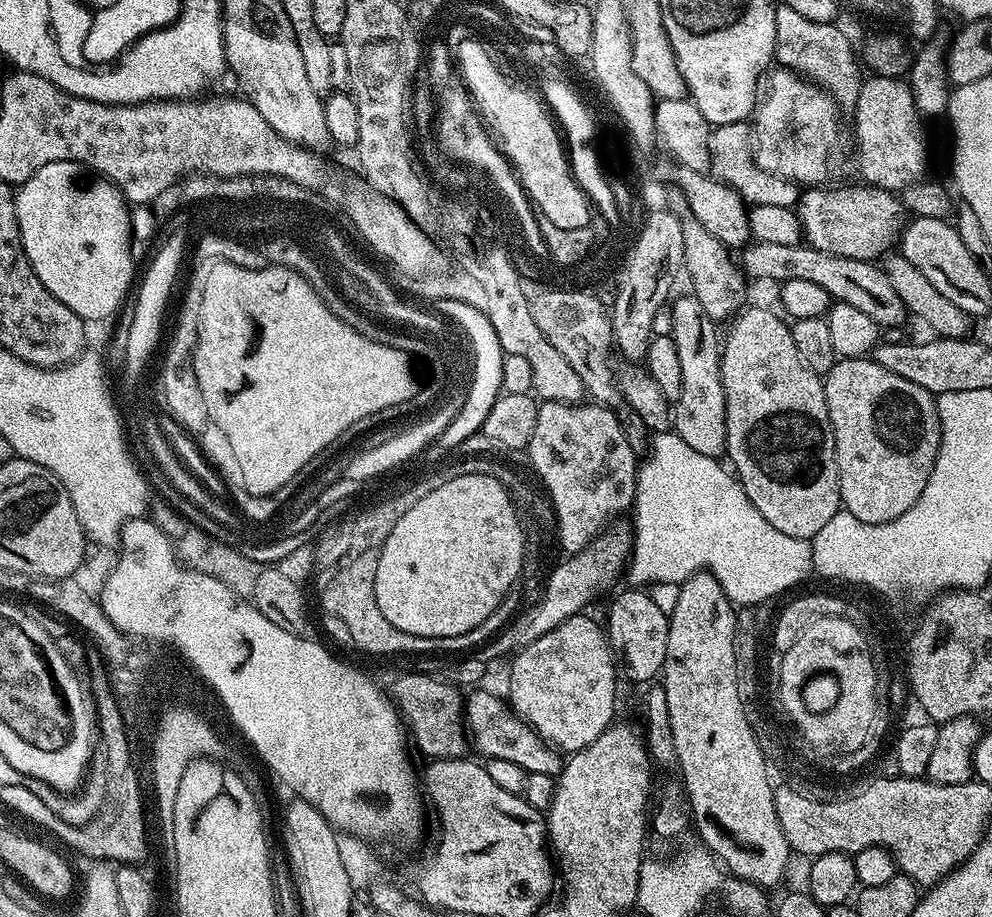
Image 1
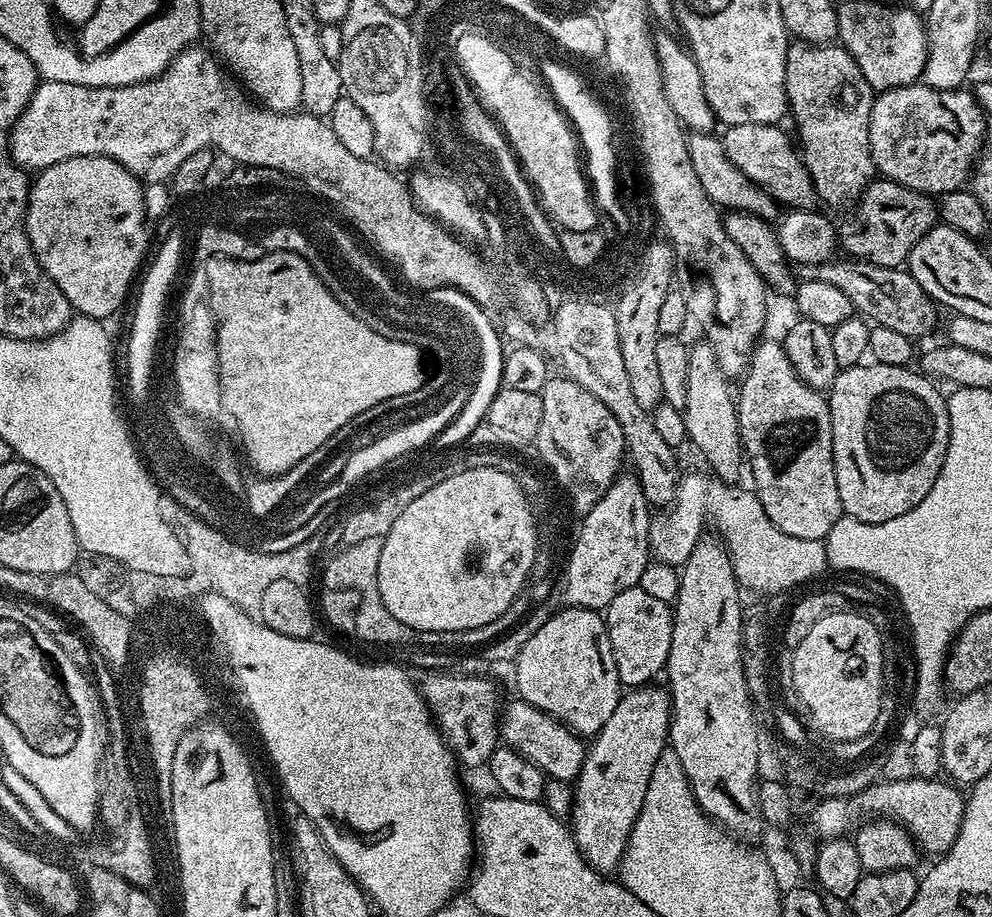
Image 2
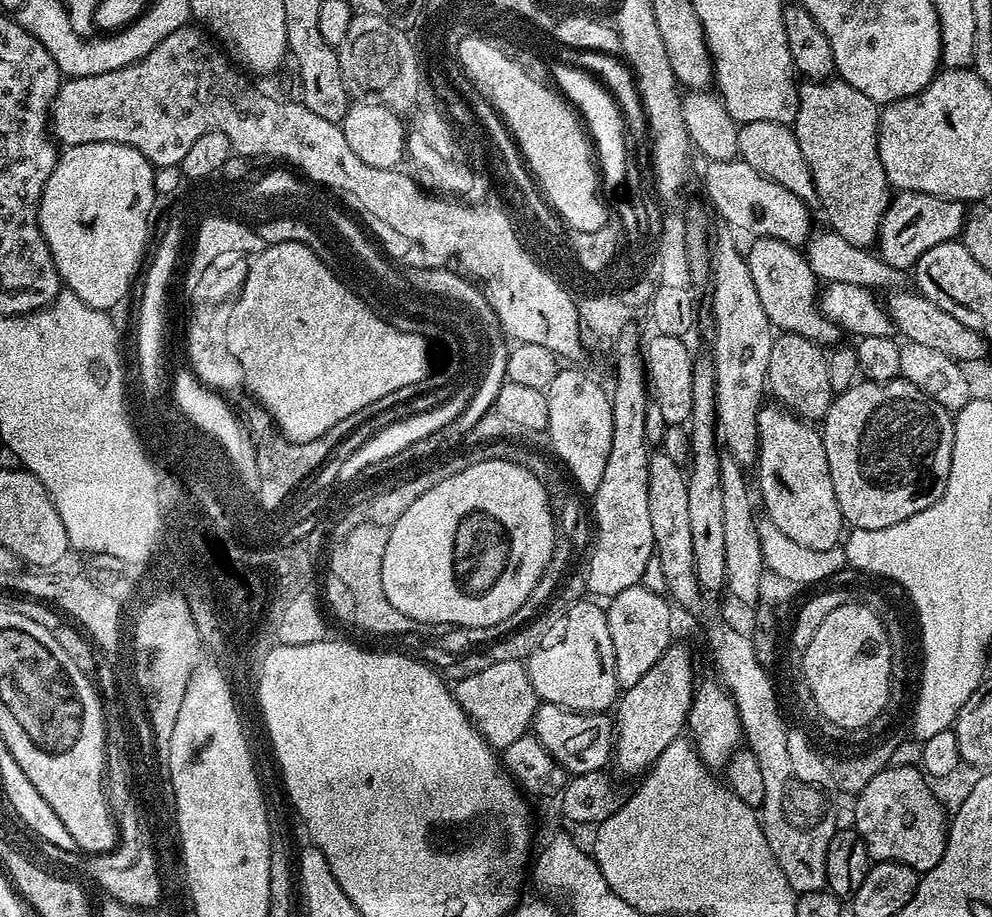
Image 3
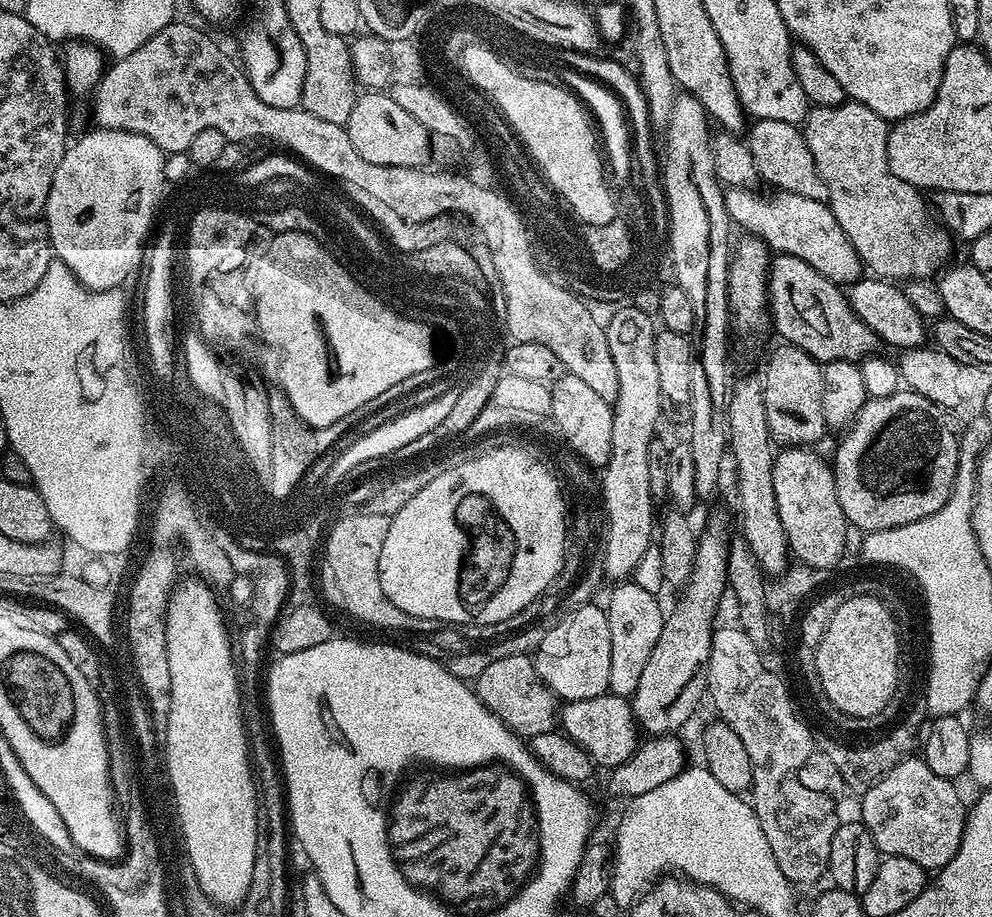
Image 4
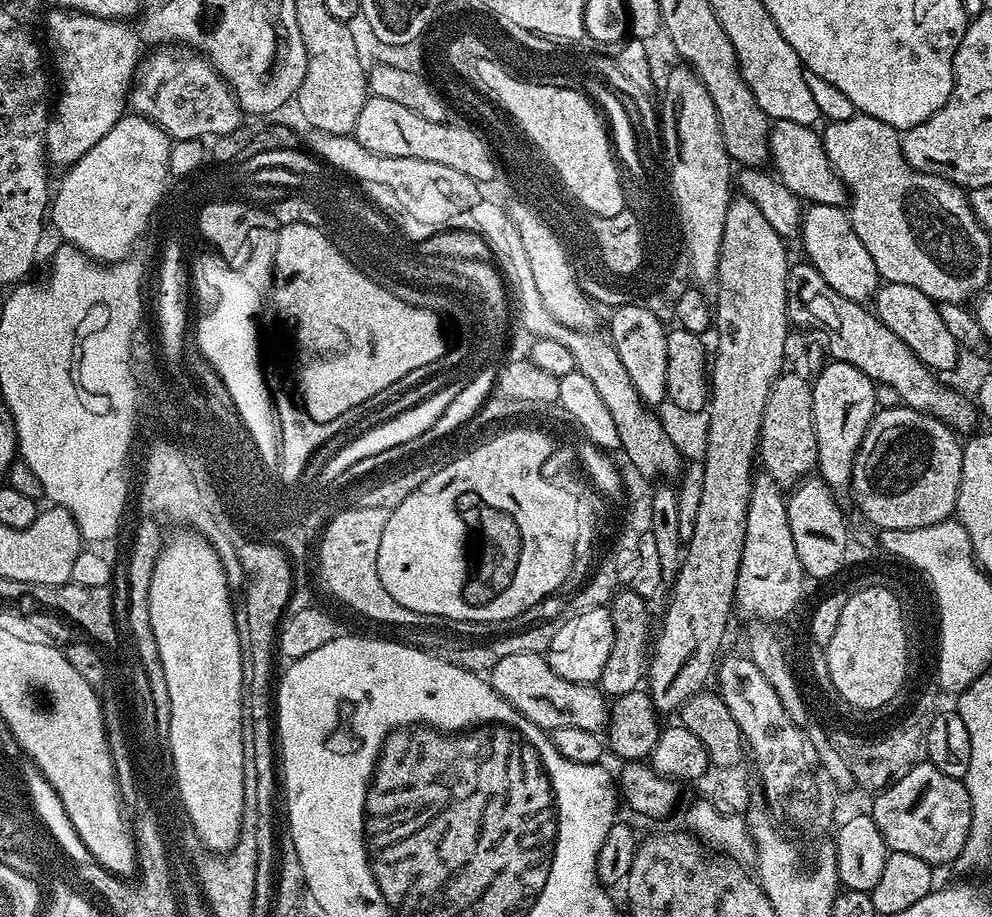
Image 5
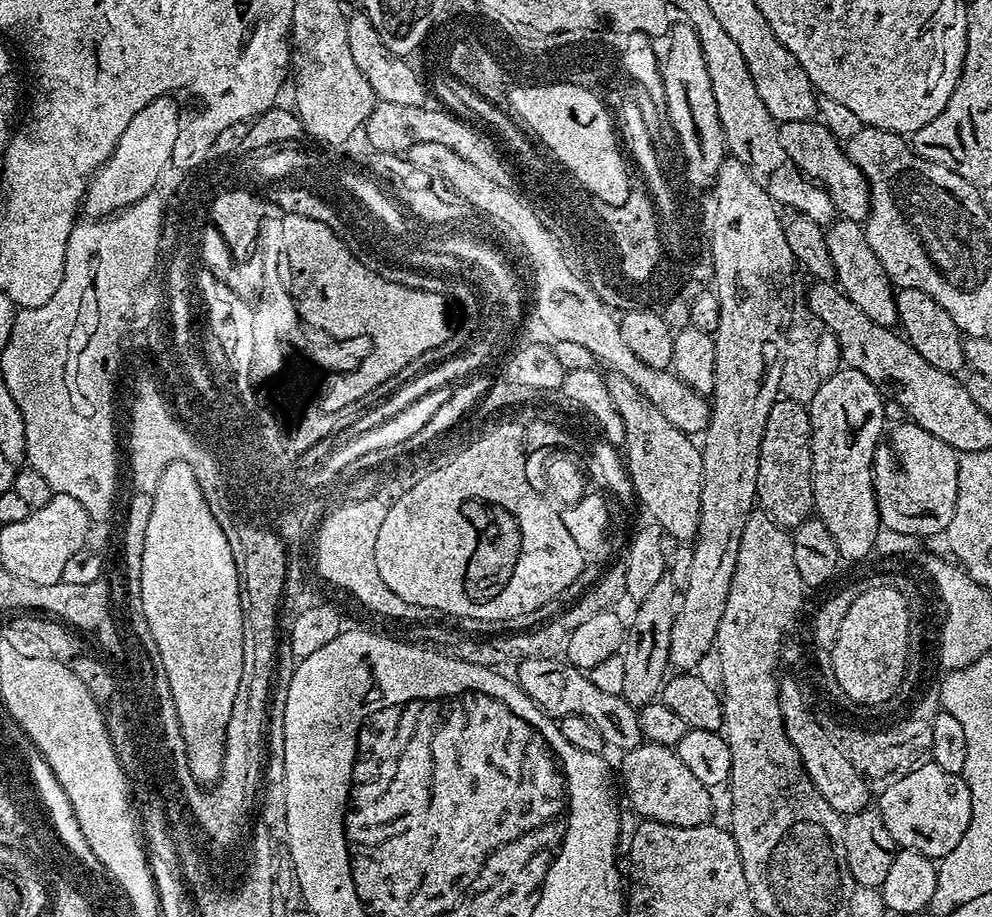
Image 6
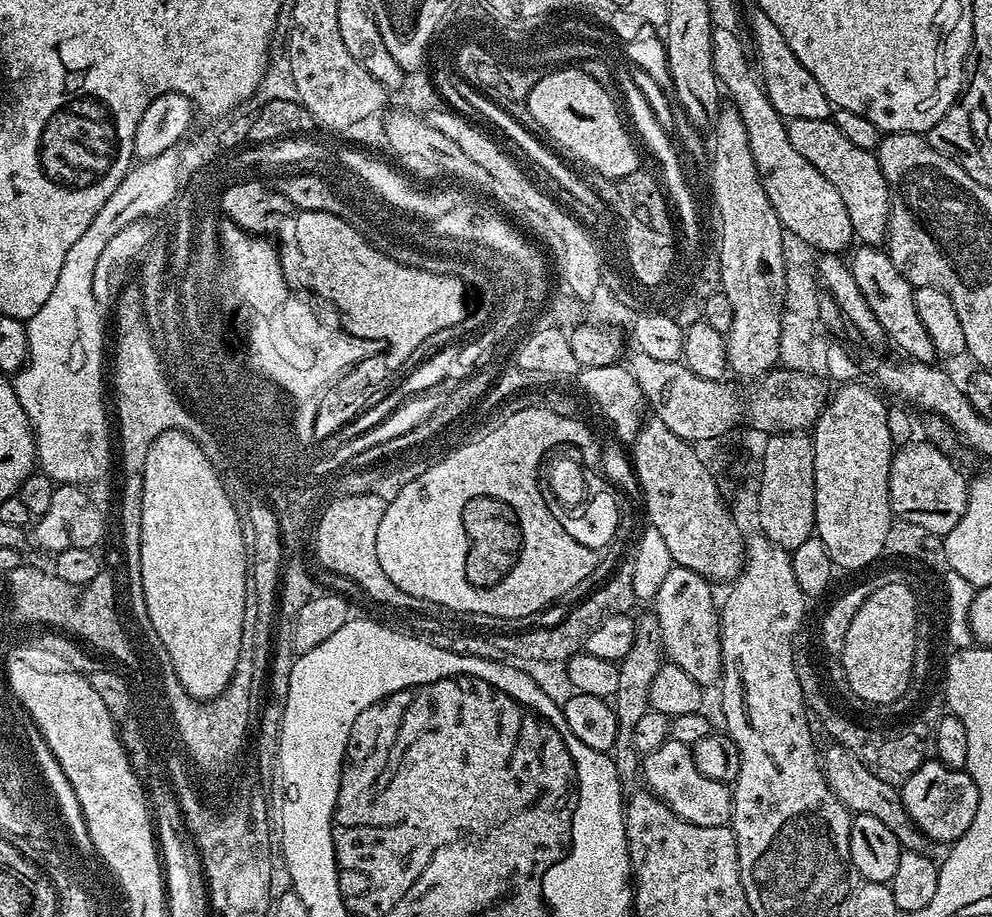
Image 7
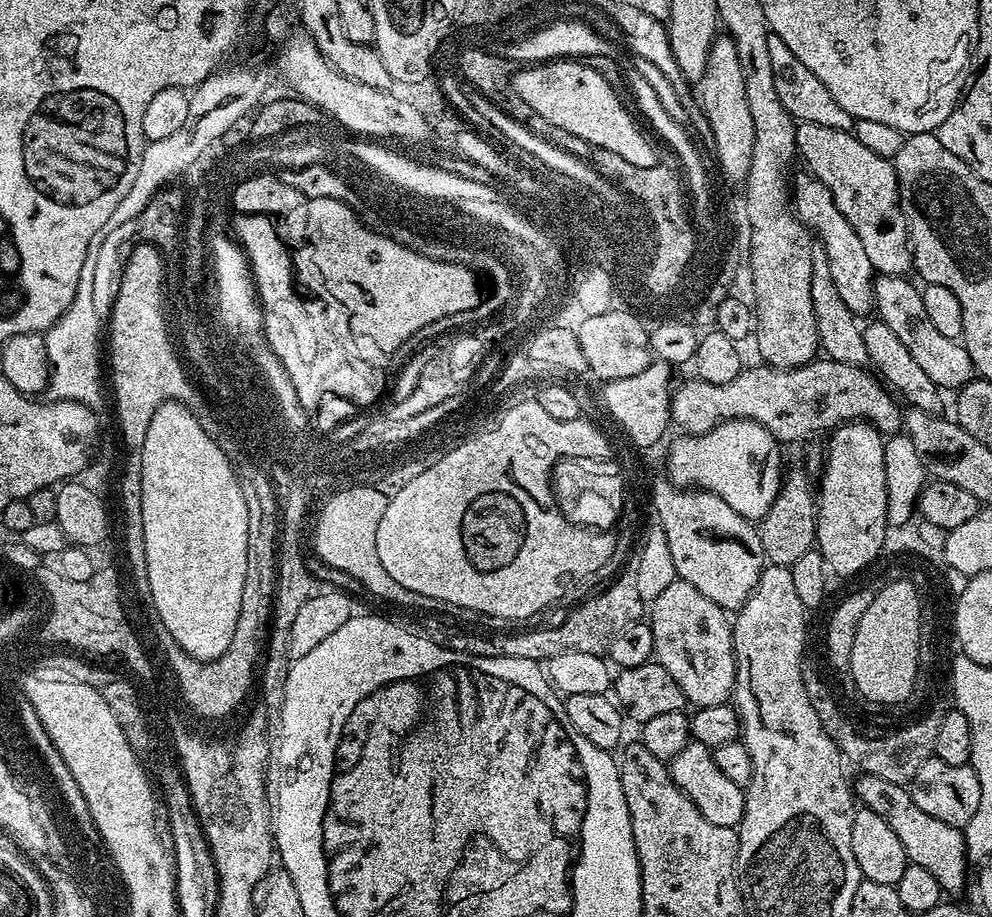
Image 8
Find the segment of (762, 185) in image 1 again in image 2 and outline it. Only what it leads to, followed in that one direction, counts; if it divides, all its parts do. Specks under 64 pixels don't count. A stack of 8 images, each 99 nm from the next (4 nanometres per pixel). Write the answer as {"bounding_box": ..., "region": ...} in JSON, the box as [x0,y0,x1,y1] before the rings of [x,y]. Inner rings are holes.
{"bounding_box":[723,124,818,210],"region":[[[729,124],[723,129],[724,153],[752,184],[770,193],[777,205],[788,210],[813,210],[818,204],[816,187],[812,185],[804,157],[800,155],[797,145],[782,129],[780,124]]]}

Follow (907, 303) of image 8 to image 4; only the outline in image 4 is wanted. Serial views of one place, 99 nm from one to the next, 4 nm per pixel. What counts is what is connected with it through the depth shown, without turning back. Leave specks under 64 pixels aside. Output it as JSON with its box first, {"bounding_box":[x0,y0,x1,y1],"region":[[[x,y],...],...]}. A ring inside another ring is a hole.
{"bounding_box":[724,188,862,286],"region":[[[728,188],[724,193],[724,205],[729,221],[750,236],[756,236],[773,253],[802,258],[814,270],[841,286],[851,286],[861,279],[862,265],[854,246],[838,226],[838,218],[828,209],[827,203],[814,198],[802,198],[802,194],[790,194],[779,190],[773,196],[755,196],[750,188]]]}

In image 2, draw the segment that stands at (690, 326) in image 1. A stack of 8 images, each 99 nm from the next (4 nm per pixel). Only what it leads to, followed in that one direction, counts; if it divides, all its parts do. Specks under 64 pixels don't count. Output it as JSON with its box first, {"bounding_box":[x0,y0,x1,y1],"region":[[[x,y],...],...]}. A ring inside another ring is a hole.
{"bounding_box":[682,342,752,485],"region":[[[699,342],[689,349],[686,376],[686,406],[682,410],[685,420],[687,443],[700,451],[700,456],[709,464],[711,475],[723,484],[743,485],[751,481],[752,471],[748,469],[744,447],[740,441],[736,402],[728,390],[727,377],[722,375],[716,355],[706,342]]]}

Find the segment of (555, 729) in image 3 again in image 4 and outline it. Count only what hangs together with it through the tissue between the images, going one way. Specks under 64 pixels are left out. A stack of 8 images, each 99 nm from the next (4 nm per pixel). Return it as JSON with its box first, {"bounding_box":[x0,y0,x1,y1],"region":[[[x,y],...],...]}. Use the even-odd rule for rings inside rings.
{"bounding_box":[558,692,638,770],"region":[[[605,692],[598,698],[582,698],[567,701],[559,709],[558,724],[564,735],[568,736],[591,758],[593,765],[611,770],[627,762],[638,747],[636,732],[638,725],[629,697],[615,696],[613,692]]]}

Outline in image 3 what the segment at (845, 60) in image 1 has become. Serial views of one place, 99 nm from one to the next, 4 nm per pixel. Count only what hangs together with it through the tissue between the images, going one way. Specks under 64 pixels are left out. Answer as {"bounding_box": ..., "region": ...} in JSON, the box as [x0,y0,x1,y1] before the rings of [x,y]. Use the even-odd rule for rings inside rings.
{"bounding_box":[794,78,890,249],"region":[[[839,78],[823,82],[804,82],[799,85],[799,89],[800,101],[798,102],[798,114],[796,115],[794,131],[798,138],[798,146],[802,146],[802,154],[810,166],[810,174],[814,178],[816,199],[819,207],[824,207],[824,212],[828,215],[827,227],[833,232],[842,234],[842,238],[846,238],[846,242],[850,242],[859,248],[871,249],[877,243],[880,235],[880,223],[884,217],[884,211],[888,209],[890,199],[890,185],[886,178],[886,170],[882,170],[882,158],[878,154],[878,130],[880,129],[881,109],[870,98],[866,98],[866,94],[862,94],[862,90],[854,90],[854,86],[850,86],[845,80]]]}

